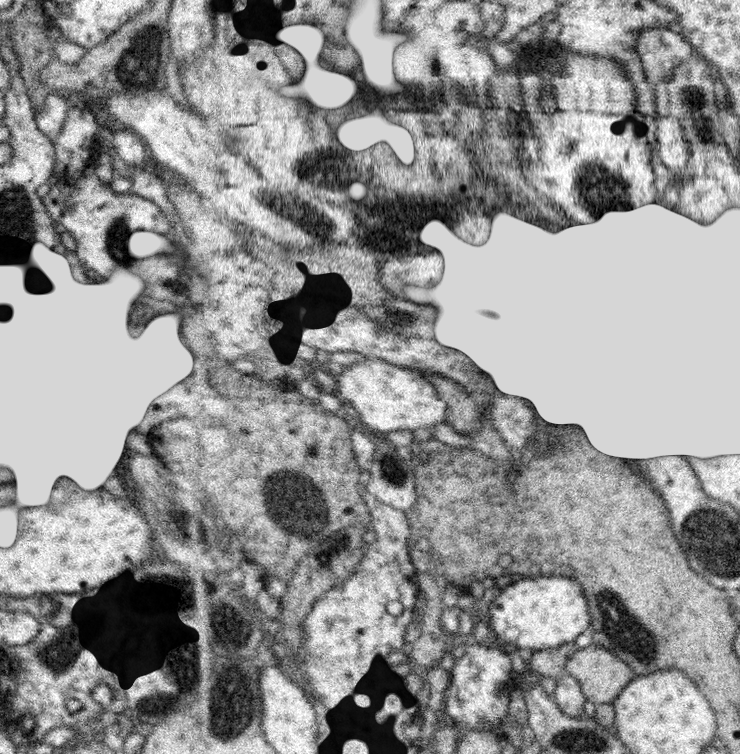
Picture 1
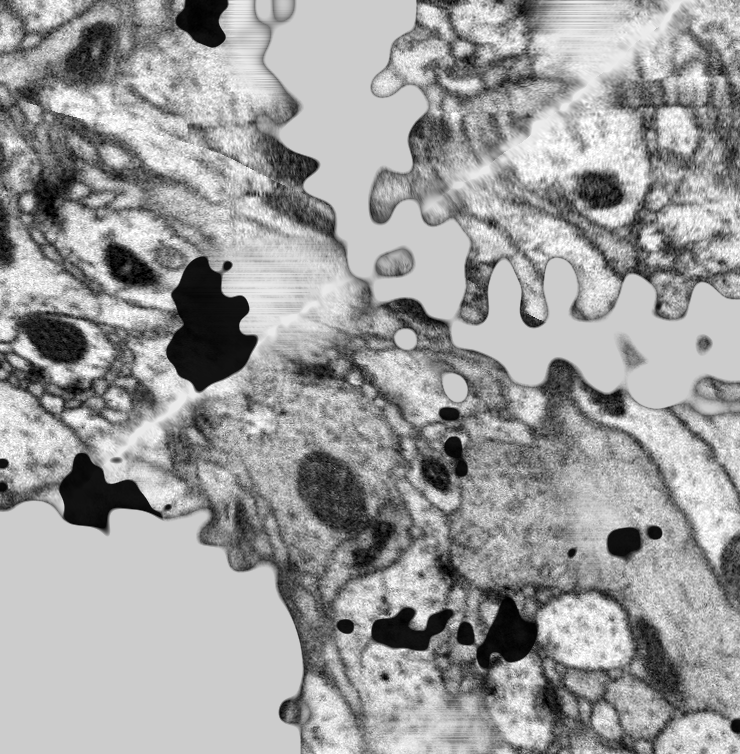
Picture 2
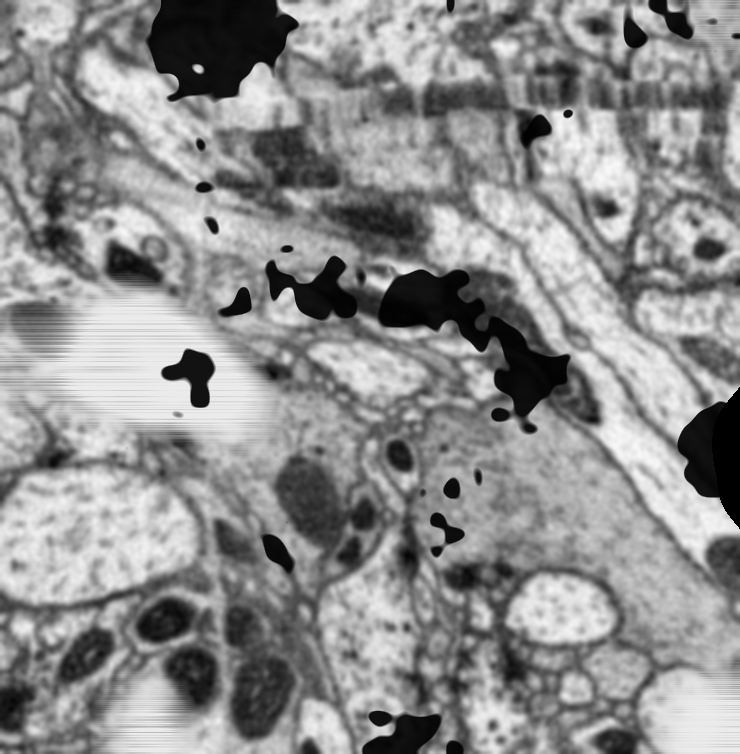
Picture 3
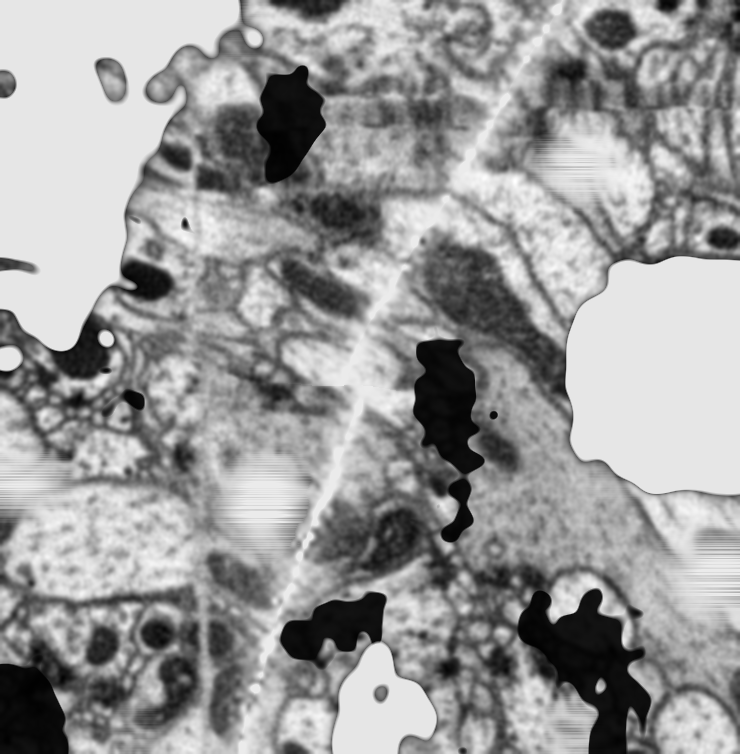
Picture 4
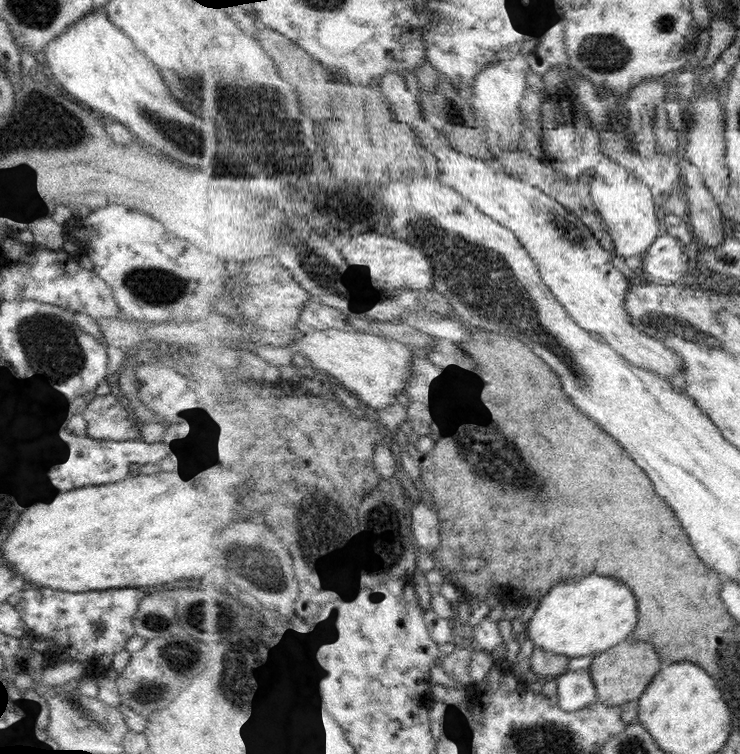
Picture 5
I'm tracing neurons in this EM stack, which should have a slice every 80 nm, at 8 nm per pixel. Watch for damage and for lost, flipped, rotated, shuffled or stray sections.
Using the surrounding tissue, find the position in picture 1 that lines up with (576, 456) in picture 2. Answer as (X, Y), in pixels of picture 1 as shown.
(536, 453)

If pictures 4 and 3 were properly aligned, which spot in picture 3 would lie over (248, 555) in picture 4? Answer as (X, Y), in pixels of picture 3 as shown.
(260, 528)

